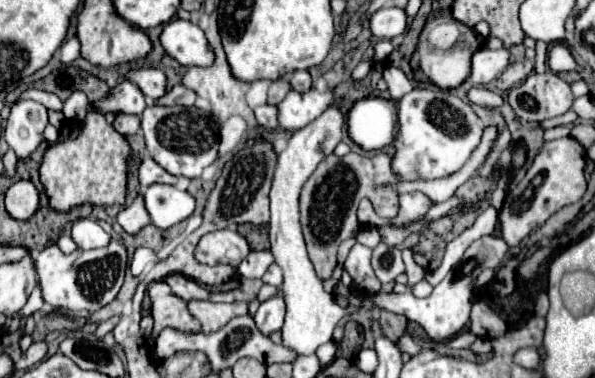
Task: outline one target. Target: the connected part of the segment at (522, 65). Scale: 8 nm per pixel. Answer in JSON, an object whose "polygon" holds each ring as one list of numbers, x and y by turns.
{"polygon":[[519,60,507,66,507,70,497,78,495,86,499,92,507,92,515,84,519,84,523,78,527,78,533,72,533,64,529,60]]}

